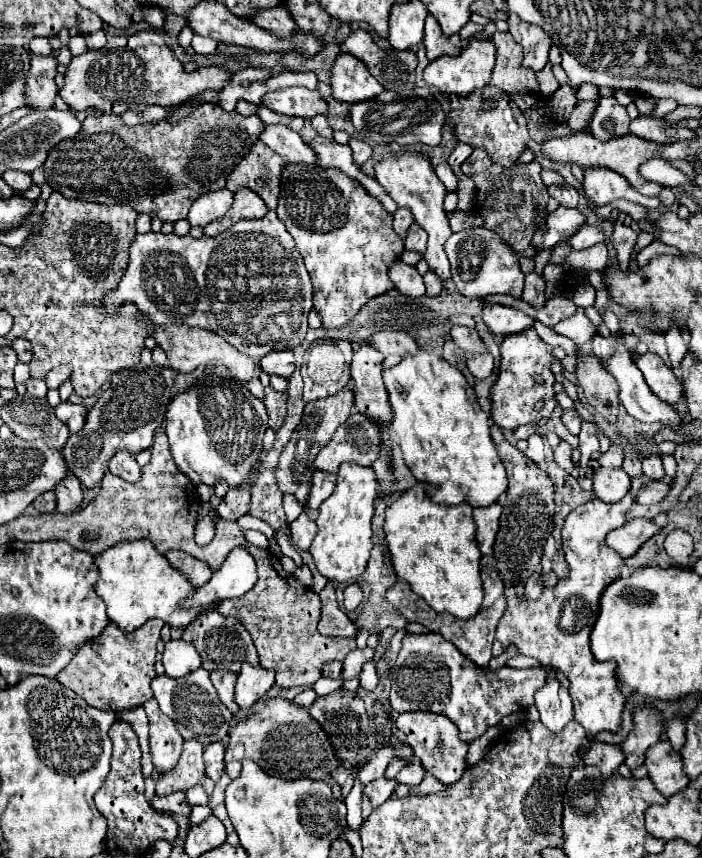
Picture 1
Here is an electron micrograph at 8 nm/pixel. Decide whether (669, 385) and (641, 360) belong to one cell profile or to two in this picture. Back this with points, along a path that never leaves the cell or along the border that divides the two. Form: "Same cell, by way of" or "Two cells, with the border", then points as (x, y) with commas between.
Same cell, by way of (656, 378)

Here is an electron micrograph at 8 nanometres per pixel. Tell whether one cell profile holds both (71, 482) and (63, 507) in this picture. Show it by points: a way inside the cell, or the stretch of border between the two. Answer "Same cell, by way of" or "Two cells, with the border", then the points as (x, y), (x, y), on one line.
Same cell, by way of (72, 502)

